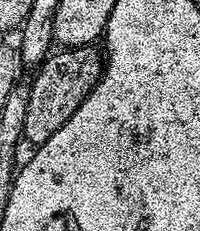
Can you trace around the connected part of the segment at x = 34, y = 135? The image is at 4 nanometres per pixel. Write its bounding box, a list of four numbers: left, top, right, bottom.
[24,44,105,146]

